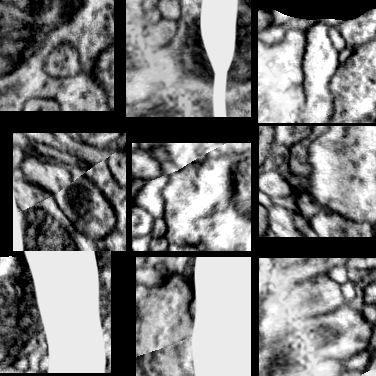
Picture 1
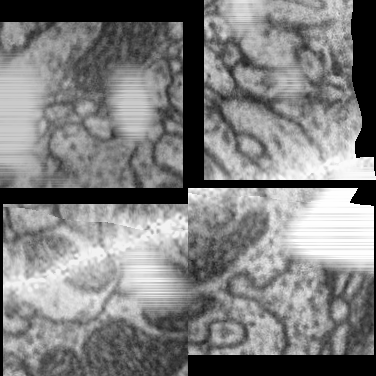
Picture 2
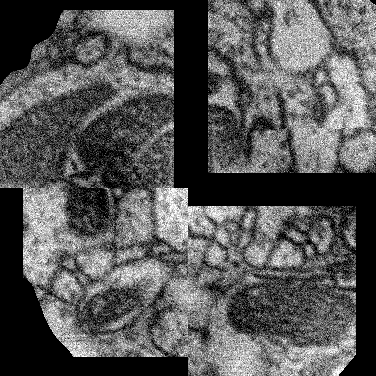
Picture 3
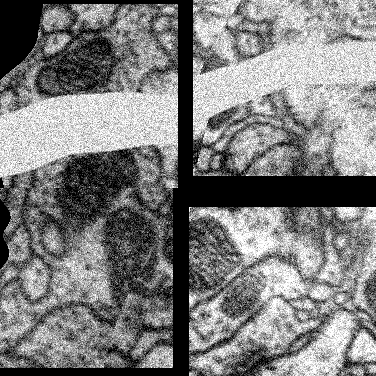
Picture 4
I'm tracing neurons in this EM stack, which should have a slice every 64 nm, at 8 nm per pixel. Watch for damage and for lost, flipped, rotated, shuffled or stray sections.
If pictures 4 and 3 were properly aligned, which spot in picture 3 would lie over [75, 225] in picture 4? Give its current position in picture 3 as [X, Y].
[74, 106]

